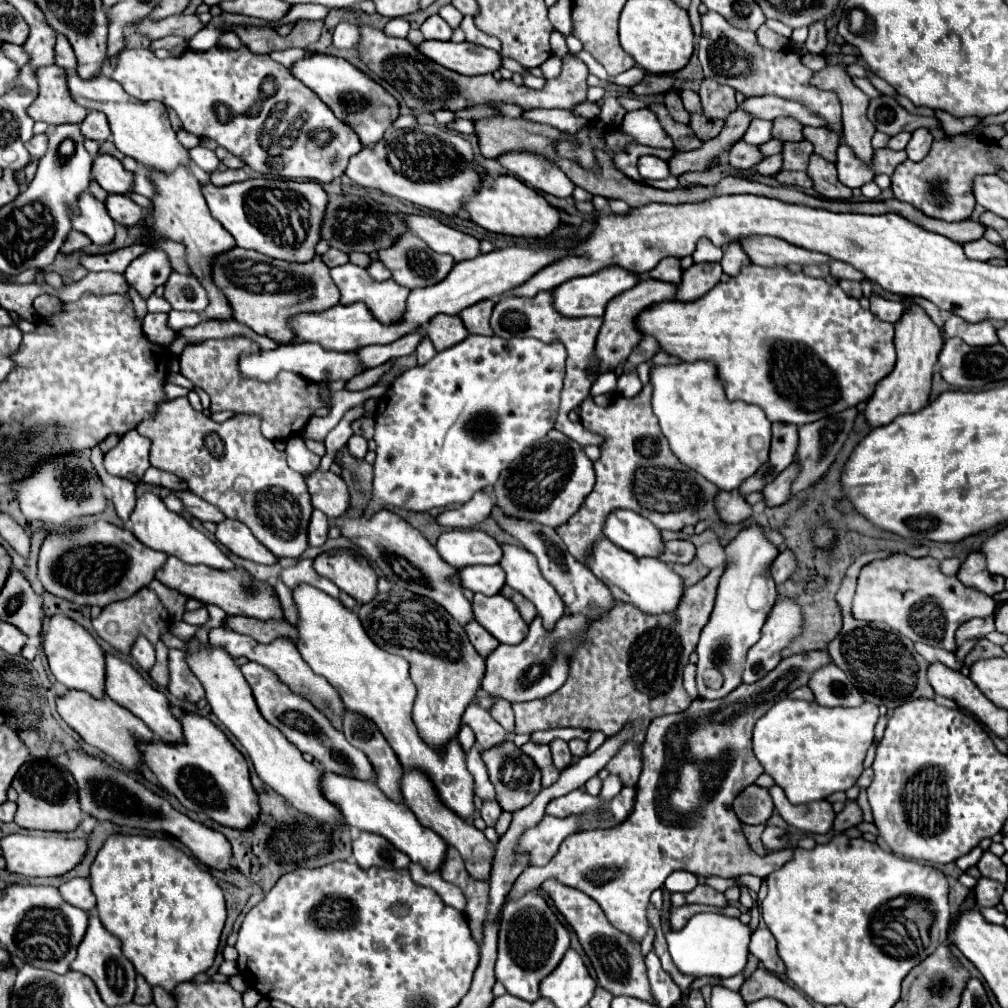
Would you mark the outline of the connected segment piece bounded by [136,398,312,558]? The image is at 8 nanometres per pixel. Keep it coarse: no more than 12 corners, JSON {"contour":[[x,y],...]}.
{"contour":[[188,398],[136,428],[150,464],[278,558],[308,548],[304,476],[260,416]]}

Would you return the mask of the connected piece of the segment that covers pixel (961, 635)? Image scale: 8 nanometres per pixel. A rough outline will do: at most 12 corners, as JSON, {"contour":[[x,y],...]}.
{"contour":[[974,618],[956,630],[956,646],[994,630],[992,618]]}

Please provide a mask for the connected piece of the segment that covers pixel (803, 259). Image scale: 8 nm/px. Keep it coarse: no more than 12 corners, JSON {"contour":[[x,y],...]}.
{"contour":[[774,236],[740,238],[752,264],[830,264],[820,252]]}

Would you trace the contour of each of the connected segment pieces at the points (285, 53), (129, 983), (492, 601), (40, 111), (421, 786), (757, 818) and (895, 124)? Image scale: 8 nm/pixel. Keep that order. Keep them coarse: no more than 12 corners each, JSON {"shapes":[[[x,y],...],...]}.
{"shapes":[[[300,50],[272,52],[276,62],[292,68],[298,60],[310,56],[310,52]],[[98,916],[70,968],[90,976],[108,1006],[134,996],[136,970]],[[474,594],[474,618],[502,644],[528,634],[502,594]],[[38,68],[28,116],[50,126],[80,124],[88,110],[68,96],[66,70]],[[404,772],[402,796],[418,822],[456,848],[488,882],[494,844],[448,810],[430,780]],[[750,784],[736,796],[744,824],[766,824],[774,804],[766,788]],[[894,98],[870,100],[868,118],[878,132],[896,136],[940,128],[934,116],[906,112]]]}

